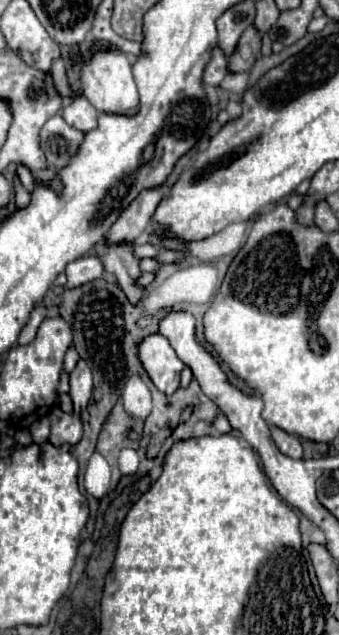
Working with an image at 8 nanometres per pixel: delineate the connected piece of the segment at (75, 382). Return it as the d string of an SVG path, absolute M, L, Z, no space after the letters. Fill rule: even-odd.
M80 358L76 368L70 372L70 398L74 402L74 412L82 412L92 394L92 372L88 364Z

